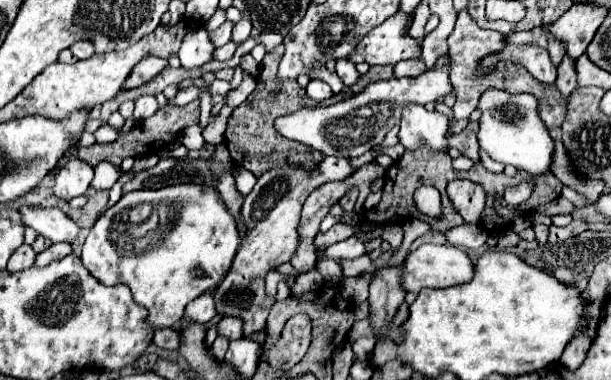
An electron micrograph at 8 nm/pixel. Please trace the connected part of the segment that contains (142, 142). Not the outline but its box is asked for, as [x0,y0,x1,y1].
[76,100,200,166]

